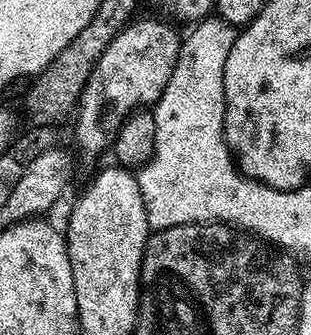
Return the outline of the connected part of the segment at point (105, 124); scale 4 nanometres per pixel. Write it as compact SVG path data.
M137 16L108 44L106 51L102 51L80 96L74 117L76 141L82 152L100 153L107 145L109 148L124 120L141 107L155 106L162 91L166 91L166 83L170 83L170 75L174 75L174 67L178 63L182 40L181 34L176 34L175 27L171 25L173 22L168 21Z

